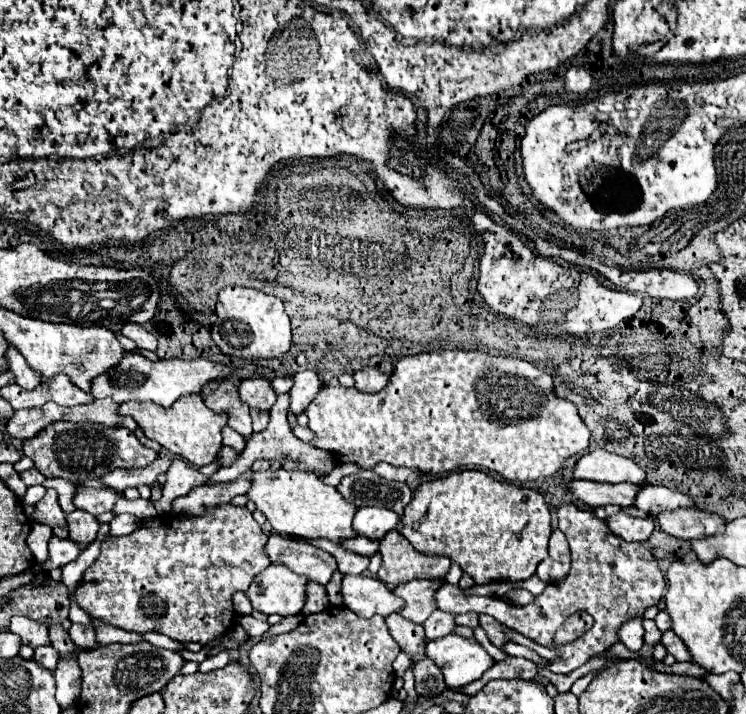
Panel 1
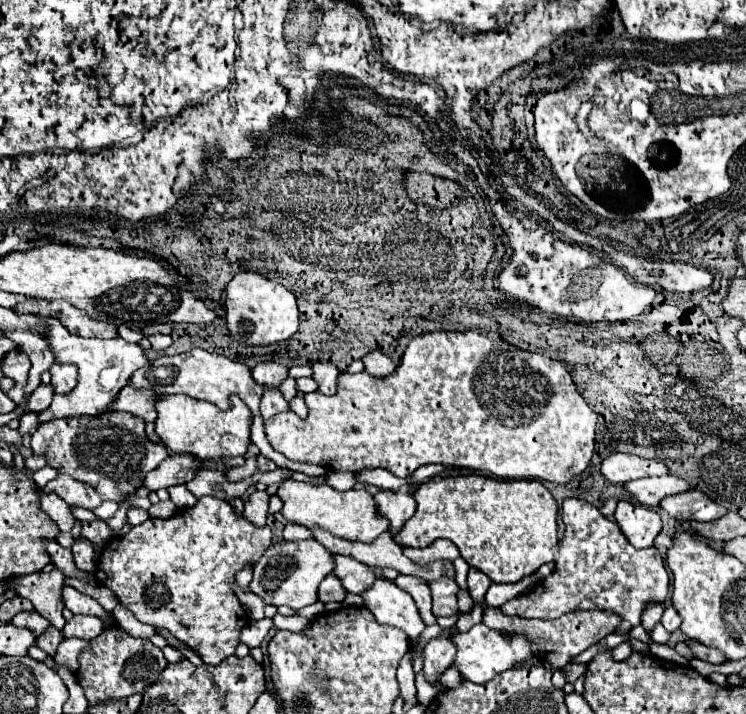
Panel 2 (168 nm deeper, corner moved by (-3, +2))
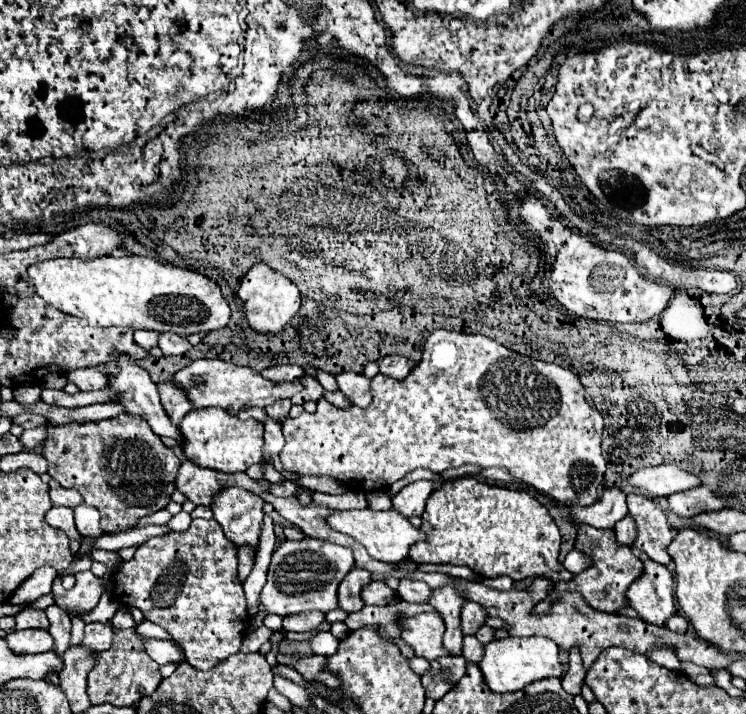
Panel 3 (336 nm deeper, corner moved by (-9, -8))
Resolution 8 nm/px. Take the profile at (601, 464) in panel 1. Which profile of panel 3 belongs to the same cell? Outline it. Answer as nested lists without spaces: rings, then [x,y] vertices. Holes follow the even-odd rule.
[[[662,464],[654,468],[642,468],[634,472],[628,482],[648,496],[672,496],[674,492],[684,492],[700,486],[700,478],[672,464]]]

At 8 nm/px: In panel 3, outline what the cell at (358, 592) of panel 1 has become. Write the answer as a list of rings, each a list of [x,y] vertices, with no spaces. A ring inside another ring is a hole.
[[[426,612],[404,620],[402,638],[414,648],[418,656],[424,656],[426,660],[436,660],[450,654],[442,648],[442,636],[444,622],[436,612]]]

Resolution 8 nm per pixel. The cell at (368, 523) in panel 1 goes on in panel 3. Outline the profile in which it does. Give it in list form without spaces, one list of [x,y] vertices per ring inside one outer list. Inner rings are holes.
[[[416,480],[412,484],[408,484],[406,488],[402,488],[394,498],[392,498],[392,508],[398,510],[402,516],[410,518],[410,516],[422,516],[424,508],[426,508],[426,500],[434,490],[434,482],[432,480]]]

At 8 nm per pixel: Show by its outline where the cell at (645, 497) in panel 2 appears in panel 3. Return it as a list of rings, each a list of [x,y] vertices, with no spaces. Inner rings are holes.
[[[698,486],[686,492],[672,494],[666,498],[666,504],[674,514],[682,518],[692,518],[702,512],[716,512],[716,510],[728,508],[728,504],[706,486]]]

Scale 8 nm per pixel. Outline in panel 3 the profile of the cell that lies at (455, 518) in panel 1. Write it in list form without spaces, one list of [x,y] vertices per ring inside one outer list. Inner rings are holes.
[[[474,476],[448,480],[430,494],[426,510],[422,514],[420,530],[426,534],[426,540],[418,542],[410,548],[410,558],[416,564],[424,564],[424,562],[458,564],[458,566],[468,566],[470,570],[480,572],[486,578],[510,576],[514,582],[526,580],[532,576],[544,576],[554,582],[556,580],[572,580],[572,576],[574,576],[572,572],[562,568],[558,562],[558,552],[560,552],[558,526],[554,524],[548,510],[524,490],[490,486],[486,482],[476,480]]]

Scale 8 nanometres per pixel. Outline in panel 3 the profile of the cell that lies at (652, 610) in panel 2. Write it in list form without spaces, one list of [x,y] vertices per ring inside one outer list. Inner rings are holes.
[[[640,554],[640,560],[644,562],[644,576],[628,588],[628,606],[646,622],[664,626],[674,614],[674,574],[644,554]]]

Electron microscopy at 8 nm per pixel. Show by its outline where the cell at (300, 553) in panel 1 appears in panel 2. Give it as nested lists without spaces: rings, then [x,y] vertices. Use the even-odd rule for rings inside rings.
[[[338,554],[334,556],[334,570],[332,572],[338,576],[342,586],[352,594],[362,594],[376,580],[376,576],[372,574],[372,570],[366,564],[358,562],[354,558],[338,556]]]

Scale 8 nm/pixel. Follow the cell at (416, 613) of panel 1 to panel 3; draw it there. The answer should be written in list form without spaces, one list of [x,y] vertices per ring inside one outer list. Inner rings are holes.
[[[466,602],[462,608],[462,632],[464,634],[476,634],[476,628],[484,624],[484,618],[488,616],[486,608],[476,602]]]

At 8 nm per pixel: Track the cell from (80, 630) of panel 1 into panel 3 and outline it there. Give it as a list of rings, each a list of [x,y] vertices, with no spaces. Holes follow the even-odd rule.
[[[90,622],[90,624],[86,624],[86,632],[84,632],[84,642],[82,644],[102,652],[102,650],[110,648],[112,636],[114,636],[114,628],[110,624]]]

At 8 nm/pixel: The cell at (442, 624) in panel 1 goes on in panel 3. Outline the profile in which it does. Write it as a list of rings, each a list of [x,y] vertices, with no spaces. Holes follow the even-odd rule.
[[[402,578],[400,586],[398,586],[398,596],[406,602],[416,602],[416,604],[426,604],[428,598],[432,594],[432,588],[428,588],[428,584],[420,582],[420,580],[412,580],[412,578]]]

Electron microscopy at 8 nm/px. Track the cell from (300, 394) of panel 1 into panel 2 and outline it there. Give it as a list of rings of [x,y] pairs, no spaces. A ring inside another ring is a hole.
[[[314,364],[312,366],[312,380],[316,380],[318,392],[326,396],[334,394],[338,376],[340,376],[340,370],[334,364]]]

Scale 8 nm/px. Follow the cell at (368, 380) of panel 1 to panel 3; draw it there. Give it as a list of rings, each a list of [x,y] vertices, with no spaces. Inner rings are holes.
[[[384,356],[378,360],[380,364],[380,372],[390,376],[390,378],[396,378],[396,380],[404,380],[410,370],[412,370],[412,364],[404,358],[404,356]]]

